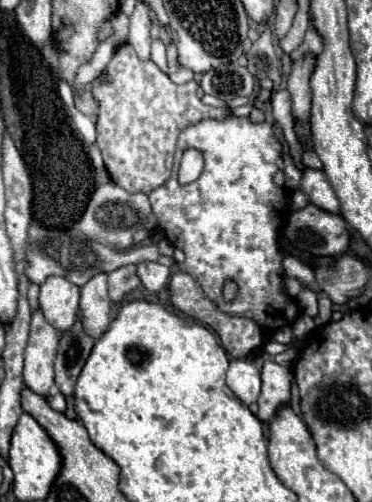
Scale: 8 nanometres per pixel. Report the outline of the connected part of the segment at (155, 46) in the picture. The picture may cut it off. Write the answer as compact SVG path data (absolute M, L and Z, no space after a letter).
M154 41L152 43L152 61L168 73L168 59L166 59L166 47L162 47L160 41Z

